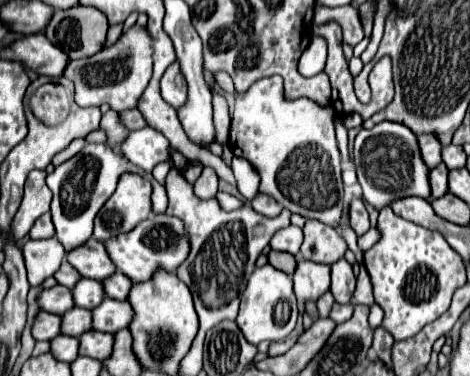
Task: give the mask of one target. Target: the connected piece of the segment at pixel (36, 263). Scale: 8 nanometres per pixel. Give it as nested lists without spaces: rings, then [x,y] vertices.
[[[56,237],[40,239],[40,241],[28,241],[22,249],[26,269],[28,269],[28,283],[30,287],[42,287],[44,279],[52,277],[66,255],[64,247],[60,247],[60,241]]]

